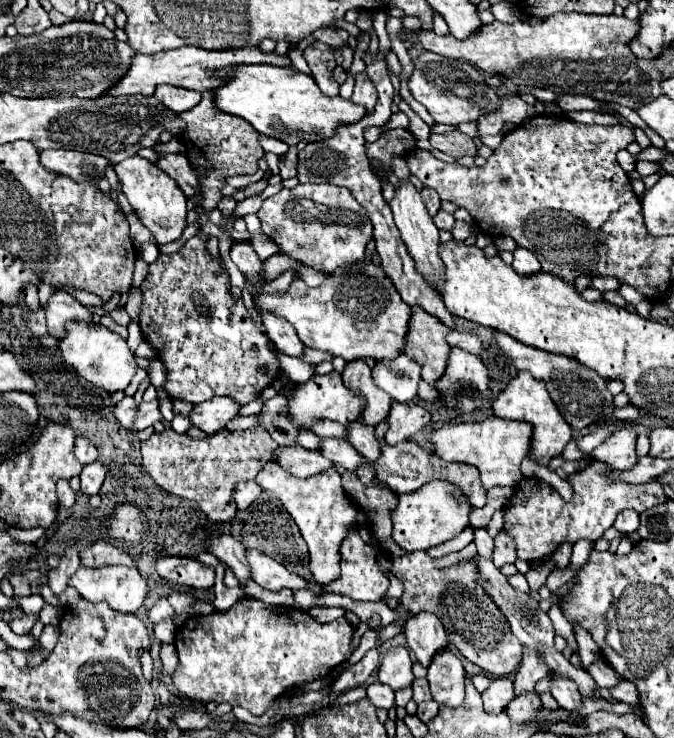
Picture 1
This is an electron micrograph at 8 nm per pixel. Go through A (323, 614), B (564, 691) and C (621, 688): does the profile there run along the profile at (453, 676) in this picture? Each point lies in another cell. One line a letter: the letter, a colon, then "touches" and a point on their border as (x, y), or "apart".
A: apart
B: apart
C: apart

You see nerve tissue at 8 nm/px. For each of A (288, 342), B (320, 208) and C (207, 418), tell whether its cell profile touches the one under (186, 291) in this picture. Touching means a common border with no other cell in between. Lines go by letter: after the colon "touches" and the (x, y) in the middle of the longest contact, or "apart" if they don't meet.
A: touches (268, 338)
B: apart
C: touches (220, 395)

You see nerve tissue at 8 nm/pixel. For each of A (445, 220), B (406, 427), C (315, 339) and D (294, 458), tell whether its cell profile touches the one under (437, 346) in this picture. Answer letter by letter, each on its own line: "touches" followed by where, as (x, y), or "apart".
A: apart
B: apart
C: touches (407, 328)
D: apart

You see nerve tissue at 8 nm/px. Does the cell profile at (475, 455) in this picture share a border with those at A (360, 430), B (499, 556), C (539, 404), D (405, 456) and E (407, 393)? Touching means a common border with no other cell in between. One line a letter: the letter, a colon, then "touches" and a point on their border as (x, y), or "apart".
A: apart
B: apart
C: touches (527, 422)
D: touches (462, 462)
E: apart

